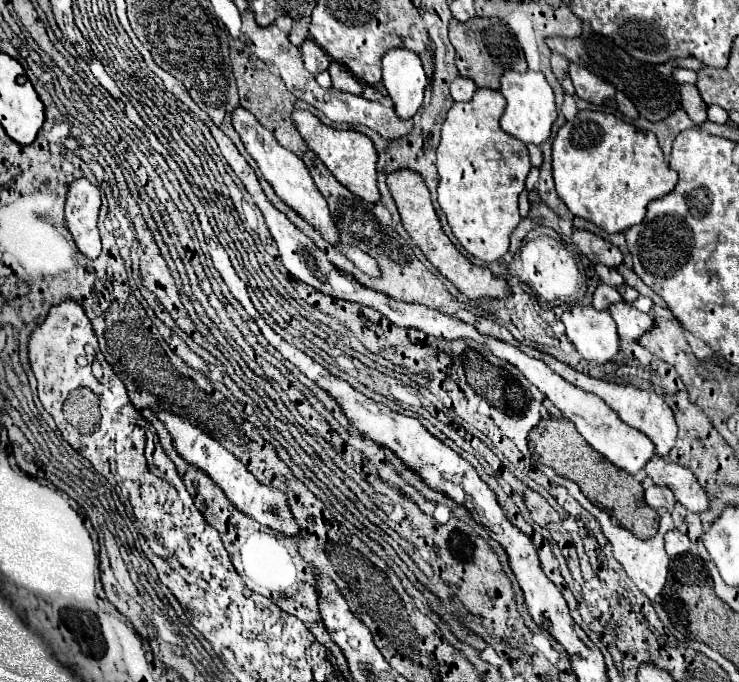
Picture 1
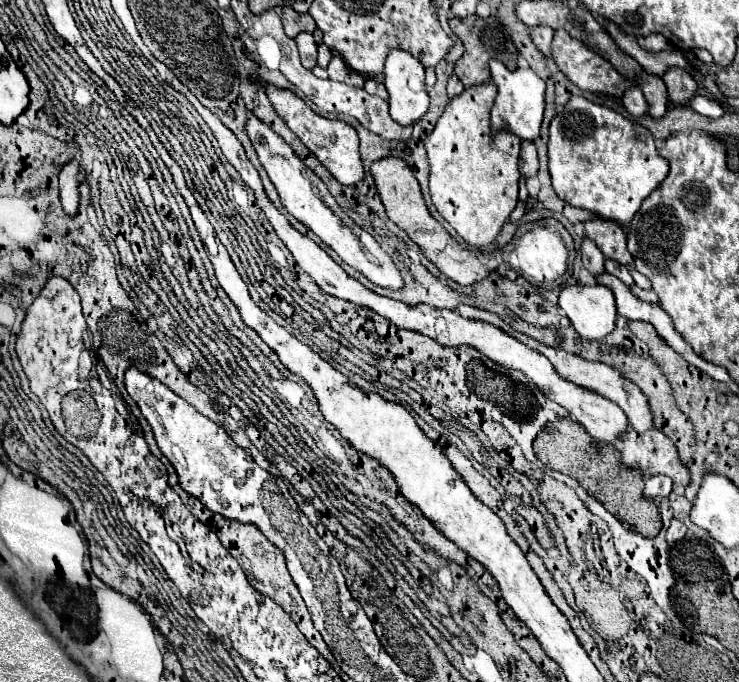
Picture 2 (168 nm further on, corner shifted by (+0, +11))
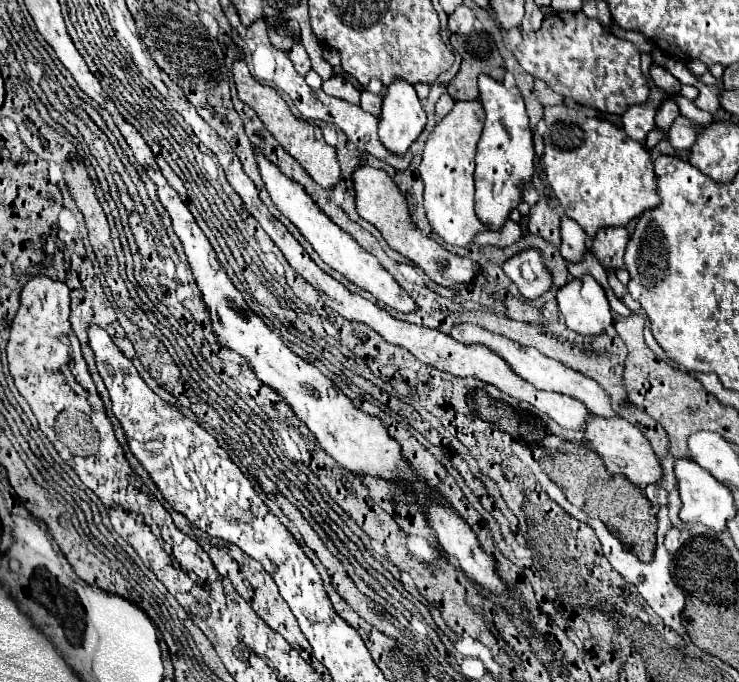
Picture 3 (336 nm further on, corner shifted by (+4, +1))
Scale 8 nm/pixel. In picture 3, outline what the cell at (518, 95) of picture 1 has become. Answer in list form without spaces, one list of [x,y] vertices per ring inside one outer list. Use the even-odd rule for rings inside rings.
[[[488,74],[478,78],[478,88],[480,102],[486,110],[486,122],[476,150],[476,214],[490,230],[498,230],[508,220],[510,210],[518,206],[522,182],[532,182],[534,144],[520,88],[506,88]]]

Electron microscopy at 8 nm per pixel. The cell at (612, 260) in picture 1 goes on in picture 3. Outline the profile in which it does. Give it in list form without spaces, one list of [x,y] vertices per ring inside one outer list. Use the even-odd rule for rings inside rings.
[[[602,228],[592,238],[590,252],[598,258],[598,262],[608,272],[616,272],[620,268],[626,268],[626,264],[624,264],[626,242],[628,242],[626,228]]]

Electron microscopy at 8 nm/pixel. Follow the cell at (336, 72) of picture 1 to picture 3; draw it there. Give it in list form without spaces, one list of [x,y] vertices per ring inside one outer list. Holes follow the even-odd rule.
[[[332,76],[330,80],[326,80],[324,84],[322,84],[322,90],[326,92],[326,94],[330,94],[330,96],[336,96],[336,98],[342,98],[342,100],[346,100],[346,102],[352,102],[352,104],[360,104],[360,92],[358,92],[358,88],[352,84],[352,82],[348,82],[344,76]]]

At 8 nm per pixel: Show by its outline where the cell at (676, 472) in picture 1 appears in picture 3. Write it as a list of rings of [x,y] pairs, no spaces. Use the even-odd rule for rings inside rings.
[[[592,416],[592,420],[586,426],[586,436],[594,444],[594,450],[602,456],[602,460],[610,472],[620,472],[632,484],[636,484],[640,488],[646,488],[648,484],[660,484],[660,480],[662,480],[660,460],[656,458],[650,442],[644,438],[644,434],[640,434],[640,430],[636,430],[636,426],[632,426],[624,418]]]

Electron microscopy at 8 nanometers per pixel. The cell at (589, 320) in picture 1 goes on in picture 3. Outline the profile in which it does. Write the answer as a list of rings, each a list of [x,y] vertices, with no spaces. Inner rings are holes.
[[[574,278],[556,294],[560,312],[580,336],[602,334],[612,324],[612,310],[594,278]]]

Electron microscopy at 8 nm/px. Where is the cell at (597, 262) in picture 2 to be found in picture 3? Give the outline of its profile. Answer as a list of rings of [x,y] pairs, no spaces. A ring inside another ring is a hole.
[[[568,216],[562,218],[562,246],[560,246],[560,252],[568,262],[580,262],[588,252],[584,230]]]

